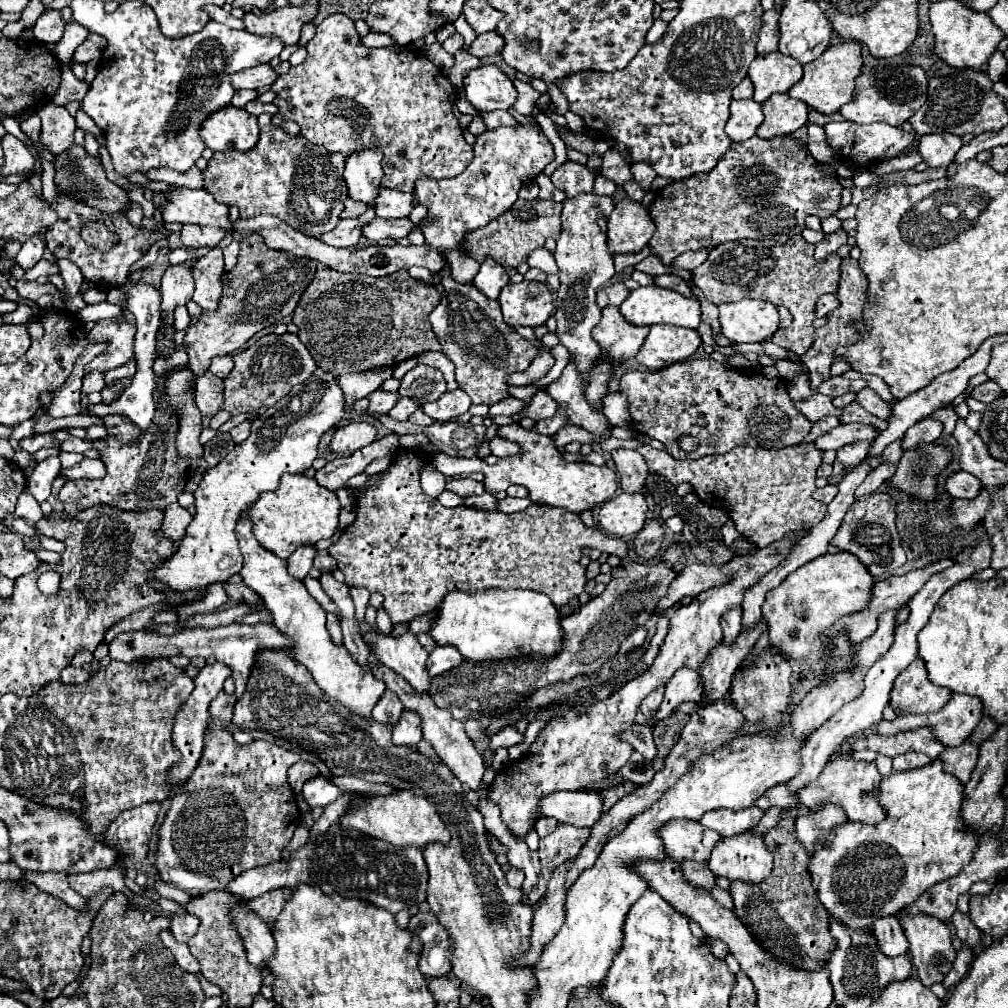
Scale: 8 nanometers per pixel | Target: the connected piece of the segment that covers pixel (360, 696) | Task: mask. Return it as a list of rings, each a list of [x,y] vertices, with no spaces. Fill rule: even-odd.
[[[244,512],[242,518],[238,518],[236,536],[240,540],[240,552],[244,556],[244,566],[240,570],[242,582],[250,586],[258,596],[262,596],[266,608],[272,612],[274,626],[294,640],[296,660],[312,672],[316,684],[324,690],[328,698],[334,698],[336,702],[340,702],[342,706],[346,706],[362,718],[372,718],[372,706],[378,702],[386,686],[380,680],[376,680],[370,670],[358,666],[344,648],[344,644],[334,644],[330,640],[330,634],[326,630],[324,608],[310,596],[304,582],[292,578],[286,572],[286,560],[260,546],[260,542],[252,534],[252,520],[248,512]]]

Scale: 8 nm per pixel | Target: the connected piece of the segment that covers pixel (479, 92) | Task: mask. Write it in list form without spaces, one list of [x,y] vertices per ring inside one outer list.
[[[492,64],[472,70],[464,78],[464,90],[468,102],[478,110],[478,114],[510,110],[518,98],[512,80]]]

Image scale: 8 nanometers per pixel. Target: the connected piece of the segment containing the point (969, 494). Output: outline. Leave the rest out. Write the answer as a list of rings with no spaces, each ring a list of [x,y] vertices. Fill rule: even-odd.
[[[958,470],[958,472],[948,476],[944,488],[954,498],[974,498],[980,492],[982,482],[976,476],[968,474],[964,470]]]

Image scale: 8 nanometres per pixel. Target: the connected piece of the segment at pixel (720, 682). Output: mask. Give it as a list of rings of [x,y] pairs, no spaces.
[[[762,618],[756,628],[752,630],[742,629],[732,646],[720,644],[712,652],[708,664],[698,670],[702,680],[704,680],[703,695],[708,698],[705,706],[712,704],[718,698],[722,698],[722,694],[726,694],[730,690],[730,682],[732,682],[732,676],[734,676],[738,664],[745,660],[760,635],[767,630],[768,624]]]

